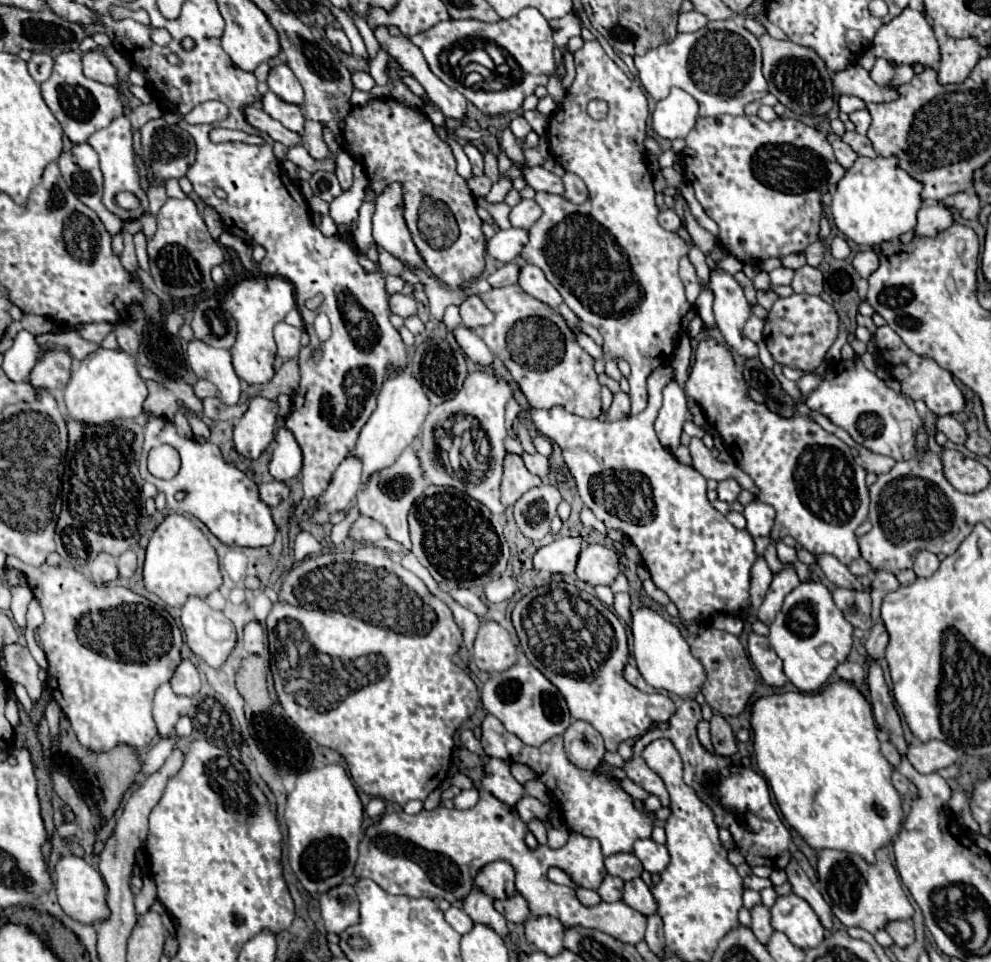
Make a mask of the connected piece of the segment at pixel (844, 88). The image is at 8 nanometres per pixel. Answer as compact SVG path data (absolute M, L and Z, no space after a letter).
M856 62L850 64L846 70L832 72L832 80L834 80L834 88L838 90L838 94L858 96L864 102L884 102L884 100L896 98L896 90L878 86L876 82L872 82L868 72Z

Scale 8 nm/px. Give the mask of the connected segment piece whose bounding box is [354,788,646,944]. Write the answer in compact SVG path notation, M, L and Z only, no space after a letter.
M478 788L478 792L478 804L468 810L448 810L438 806L414 816L408 816L406 812L384 814L360 840L360 856L354 866L354 876L374 880L388 894L404 894L410 898L426 896L432 900L444 898L454 904L470 892L474 876L484 864L508 860L516 870L516 890L526 898L532 916L556 916L564 928L596 928L626 944L636 944L644 938L644 914L628 908L624 902L598 904L590 908L582 906L574 888L558 886L546 876L549 868L555 866L566 870L578 886L596 890L600 880L606 876L604 854L598 840L572 832L562 848L554 850L548 845L539 845L536 850L530 850L524 844L528 826L520 820L520 816L516 816L516 808L506 806L484 788Z

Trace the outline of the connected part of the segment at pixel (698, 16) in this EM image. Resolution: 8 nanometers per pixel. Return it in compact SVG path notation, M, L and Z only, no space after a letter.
M690 10L680 14L678 18L678 32L696 32L708 24L708 16L698 10Z

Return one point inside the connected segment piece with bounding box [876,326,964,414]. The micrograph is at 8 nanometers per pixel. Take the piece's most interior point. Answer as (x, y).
(921, 379)

